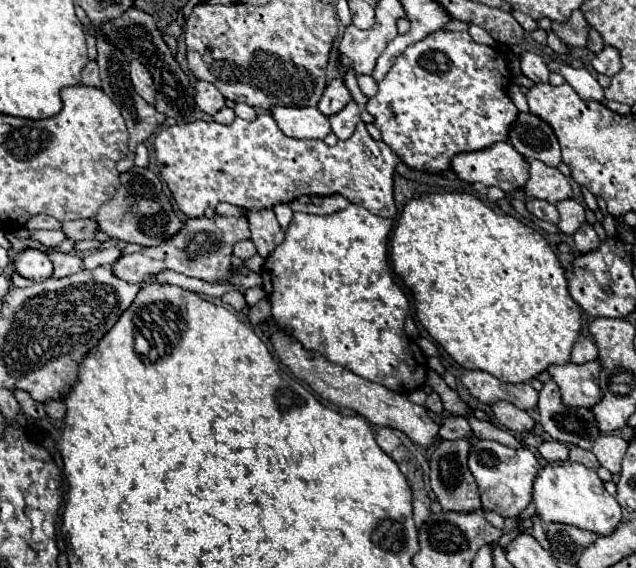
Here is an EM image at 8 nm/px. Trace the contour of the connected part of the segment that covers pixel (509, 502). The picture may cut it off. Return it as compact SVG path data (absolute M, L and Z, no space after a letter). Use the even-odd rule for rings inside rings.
M473 439L471 441L471 451L469 451L469 469L479 485L481 493L481 507L483 511L493 511L499 513L503 519L517 519L527 505L533 499L533 481L539 473L539 461L535 455L527 449L511 449L505 447L497 441L483 441L483 439ZM501 487L501 497L495 501L495 489Z

